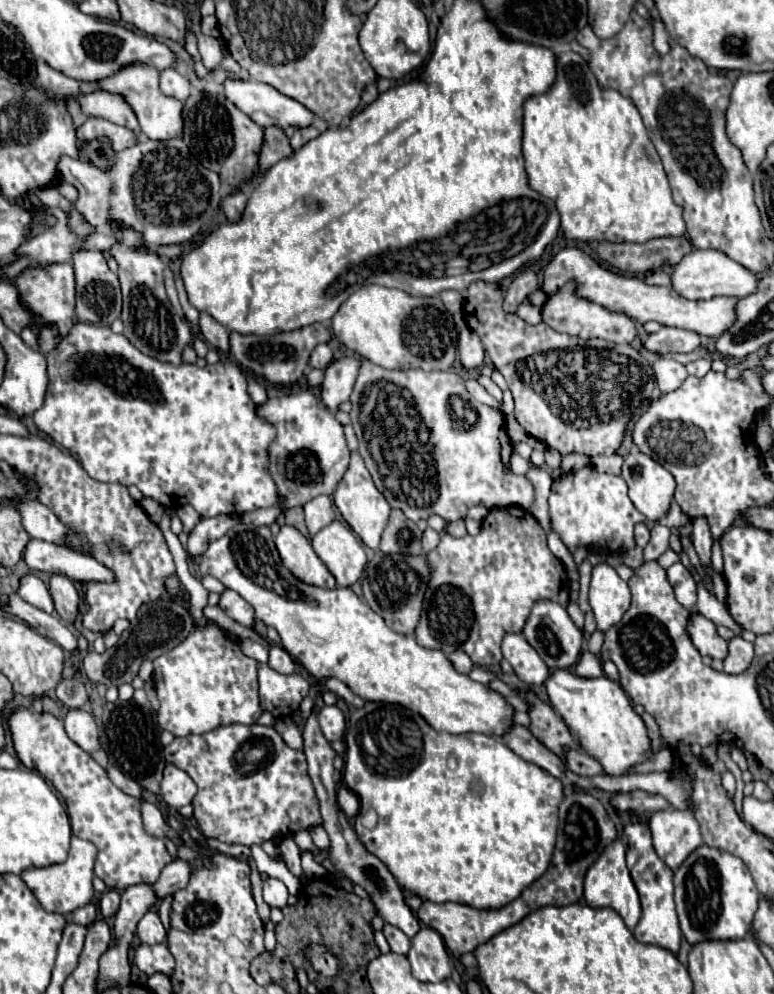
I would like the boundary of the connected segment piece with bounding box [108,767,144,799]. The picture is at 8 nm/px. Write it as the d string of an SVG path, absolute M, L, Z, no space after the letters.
M114 767L108 769L108 777L110 777L110 779L114 781L114 785L118 785L124 793L128 793L128 795L132 795L132 797L136 797L136 799L142 799L144 789L142 789L134 779L122 775L122 773L120 773L118 769L114 769Z

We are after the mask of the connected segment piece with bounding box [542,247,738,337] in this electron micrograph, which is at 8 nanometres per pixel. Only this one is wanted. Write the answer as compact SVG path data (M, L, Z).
M562 249L556 259L552 259L544 271L544 283L542 291L548 295L554 295L558 289L562 289L566 283L574 281L576 283L576 295L582 299L588 299L592 303L602 305L608 311L622 313L634 321L646 323L646 321L656 321L660 325L670 325L670 327L680 327L680 329L690 329L696 331L698 335L706 337L720 337L732 323L734 323L734 297L714 297L708 301L690 301L674 293L672 287L654 287L654 285L644 285L638 277L626 277L618 275L614 271L608 271L600 267L588 253L582 249Z

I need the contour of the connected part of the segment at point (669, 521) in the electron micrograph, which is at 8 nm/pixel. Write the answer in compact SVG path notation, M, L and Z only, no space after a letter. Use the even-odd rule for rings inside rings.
M672 501L672 507L670 507L670 513L662 519L662 521L658 521L660 525L674 525L674 527L680 527L680 525L684 525L684 523L688 523L690 519L682 513L682 517L680 517L680 507Z

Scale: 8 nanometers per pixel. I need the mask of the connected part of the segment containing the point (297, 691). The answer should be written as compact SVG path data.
M268 663L258 665L258 681L260 681L260 707L262 711L278 717L292 715L294 709L300 707L302 699L308 695L310 683L298 675L284 675L274 671Z

